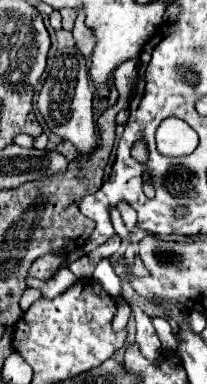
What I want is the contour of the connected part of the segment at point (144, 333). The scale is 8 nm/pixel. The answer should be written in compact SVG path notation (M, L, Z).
M128 302L128 306L130 306L130 310L132 310L134 318L136 318L136 342L140 346L140 352L146 358L154 360L154 364L156 364L160 360L162 350L160 350L160 340L156 336L156 330L152 326L152 320L136 304Z

